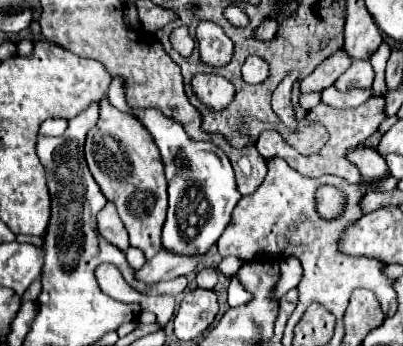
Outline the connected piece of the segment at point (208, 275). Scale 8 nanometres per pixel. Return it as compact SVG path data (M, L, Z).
M205 267L197 273L197 285L201 285L203 289L213 289L217 283L217 269L215 267Z

